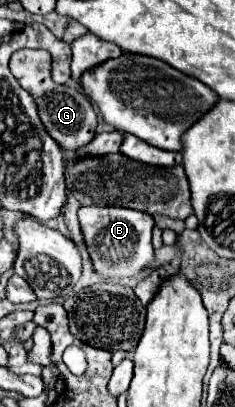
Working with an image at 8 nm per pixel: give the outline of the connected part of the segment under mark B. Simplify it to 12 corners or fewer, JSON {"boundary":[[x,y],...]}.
{"boundary":[[82,206],[94,272],[138,276],[154,260],[150,214]]}

